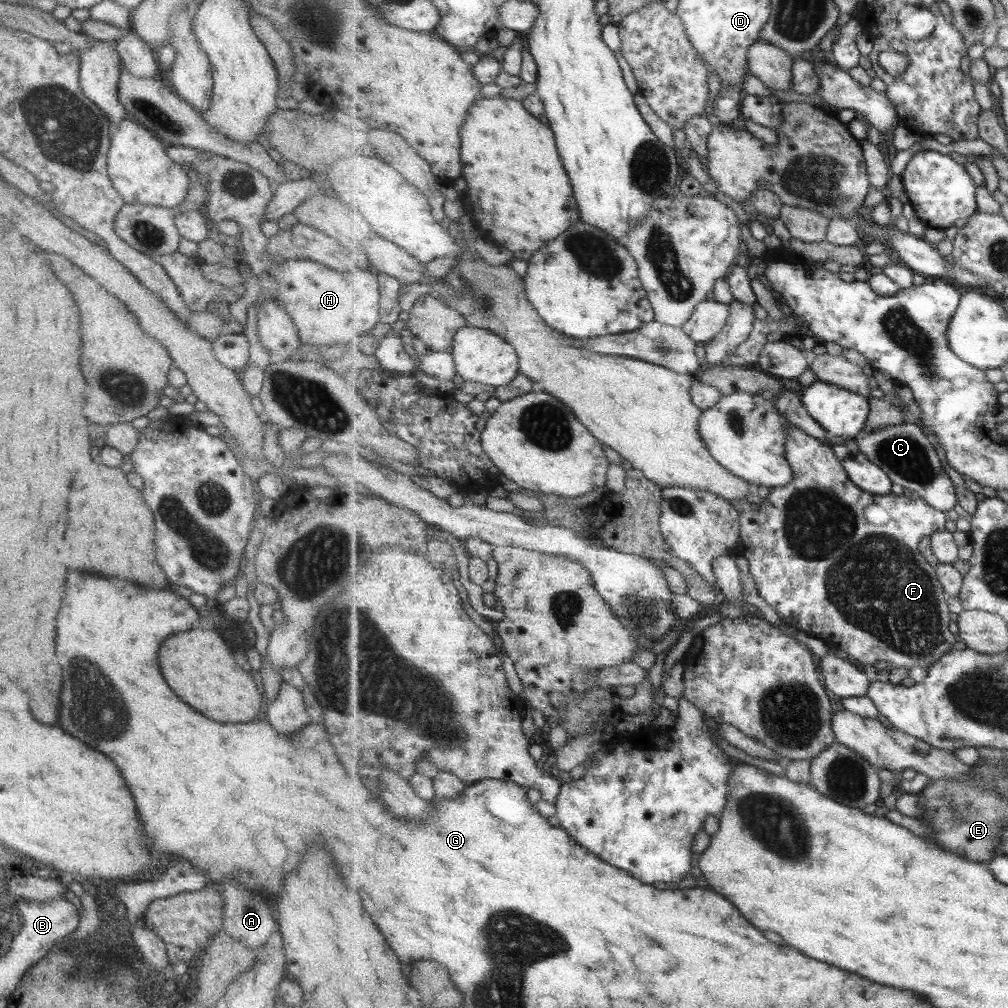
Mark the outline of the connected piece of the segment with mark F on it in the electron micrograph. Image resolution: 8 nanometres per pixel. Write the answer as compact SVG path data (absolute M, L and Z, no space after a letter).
M796 425L790 426L788 457L793 464L796 478L788 486L778 487L764 499L759 505L746 508L741 514L741 543L744 547L744 557L747 558L752 576L758 586L760 596L764 598L776 612L778 612L783 622L792 628L798 628L800 631L808 632L816 638L824 640L830 648L842 650L848 653L849 658L859 663L862 667L886 660L893 668L914 668L914 666L923 666L930 670L940 659L944 659L952 651L952 646L960 638L952 632L950 624L952 620L952 610L950 610L949 595L945 591L945 586L939 580L937 568L934 568L926 556L920 550L920 542L924 536L934 537L936 533L946 531L948 524L948 513L937 510L925 498L906 495L877 495L872 492L866 492L866 489L860 488L851 478L846 470L843 461L836 456L834 447L820 440L818 437L810 435L802 428Z

